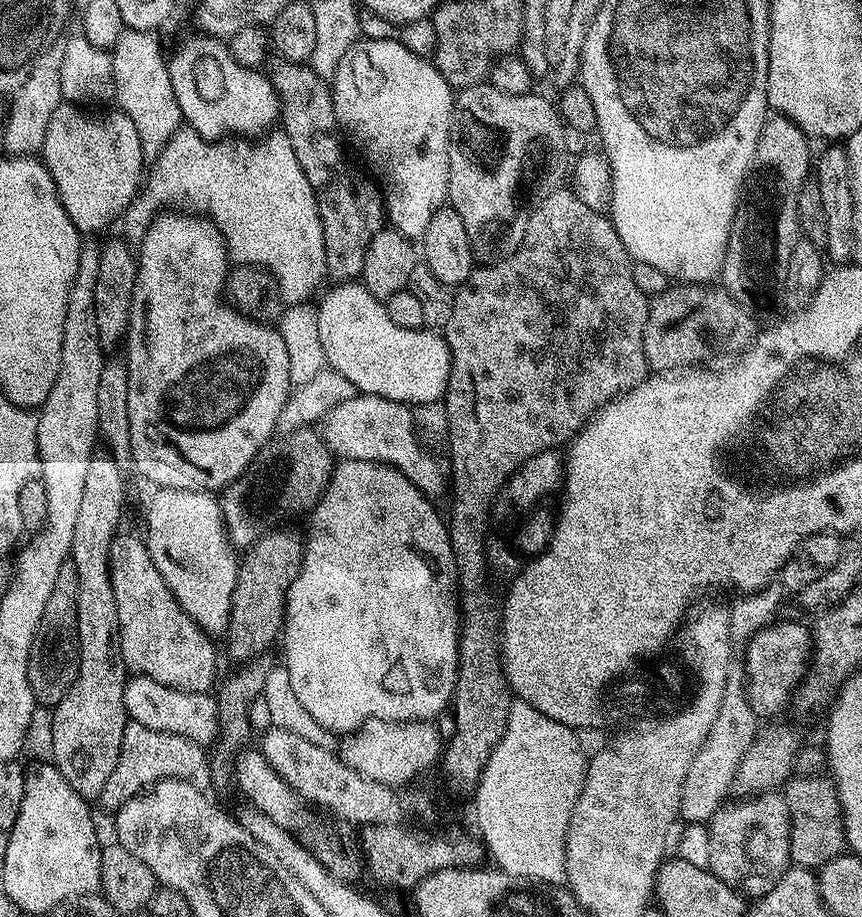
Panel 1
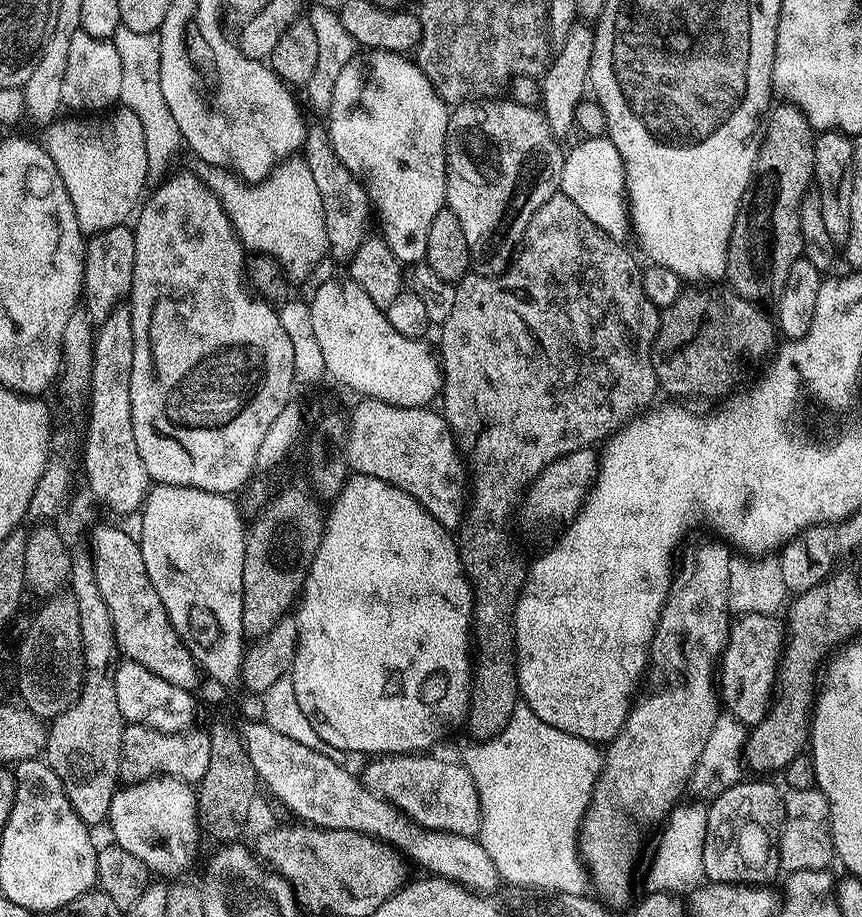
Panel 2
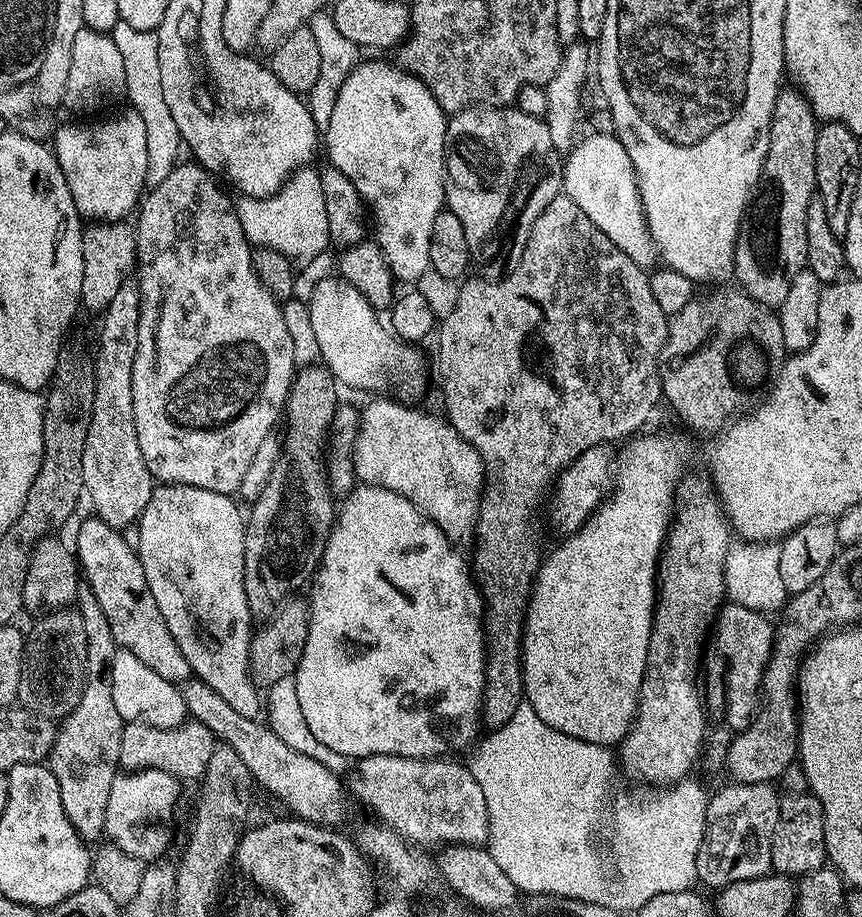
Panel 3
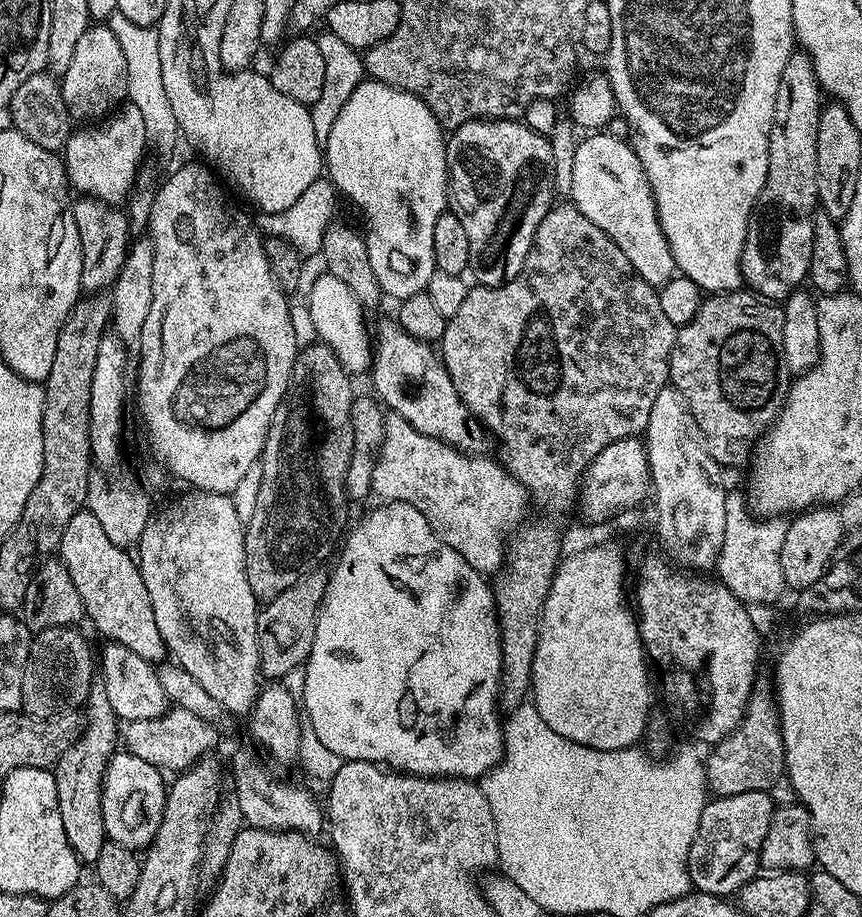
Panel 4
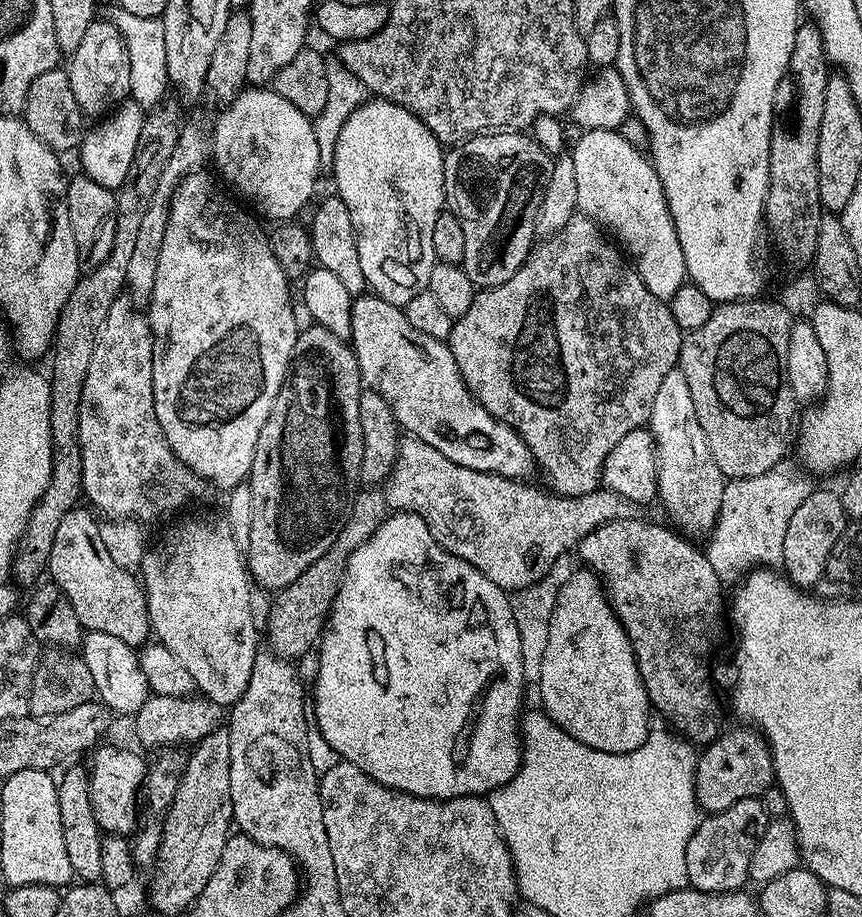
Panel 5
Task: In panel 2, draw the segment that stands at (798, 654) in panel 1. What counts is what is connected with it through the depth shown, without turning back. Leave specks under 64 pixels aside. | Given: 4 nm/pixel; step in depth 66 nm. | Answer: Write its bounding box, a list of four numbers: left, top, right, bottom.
[722,613,786,726]

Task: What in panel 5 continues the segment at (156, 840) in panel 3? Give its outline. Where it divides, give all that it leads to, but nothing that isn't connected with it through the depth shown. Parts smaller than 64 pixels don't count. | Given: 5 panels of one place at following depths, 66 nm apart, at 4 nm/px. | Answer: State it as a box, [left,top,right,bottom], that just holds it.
[88,748,146,837]

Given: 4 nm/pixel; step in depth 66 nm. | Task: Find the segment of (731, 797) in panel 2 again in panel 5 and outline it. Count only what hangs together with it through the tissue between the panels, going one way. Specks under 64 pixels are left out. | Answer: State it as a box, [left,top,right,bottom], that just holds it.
[686,798,769,893]

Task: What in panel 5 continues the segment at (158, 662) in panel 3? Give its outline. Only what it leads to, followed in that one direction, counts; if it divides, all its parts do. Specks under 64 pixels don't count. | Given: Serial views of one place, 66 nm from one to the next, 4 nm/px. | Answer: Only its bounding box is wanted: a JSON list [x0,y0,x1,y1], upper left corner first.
[46,507,152,649]

